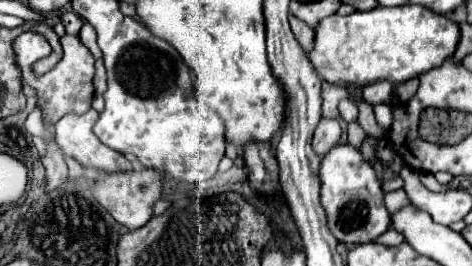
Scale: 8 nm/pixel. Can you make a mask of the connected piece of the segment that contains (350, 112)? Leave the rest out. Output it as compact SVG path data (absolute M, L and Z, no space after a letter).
M341 100L339 102L339 112L347 122L357 120L357 104L353 100Z

